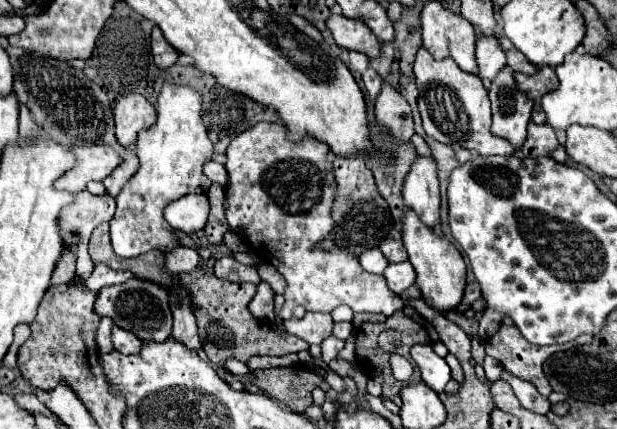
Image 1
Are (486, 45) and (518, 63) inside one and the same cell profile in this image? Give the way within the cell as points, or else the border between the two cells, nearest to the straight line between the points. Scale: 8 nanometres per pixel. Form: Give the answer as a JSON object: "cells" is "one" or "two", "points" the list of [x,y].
{"cells":"two","points":[[500,32],[500,47],[502,47],[502,49],[504,50],[504,55],[506,55],[507,65]]}

